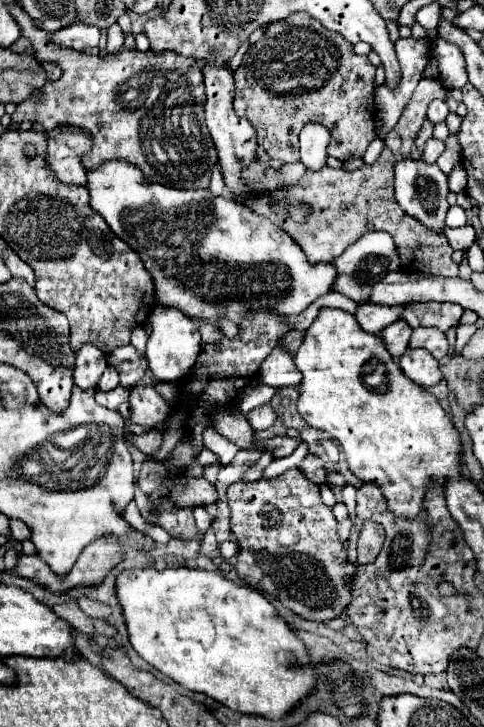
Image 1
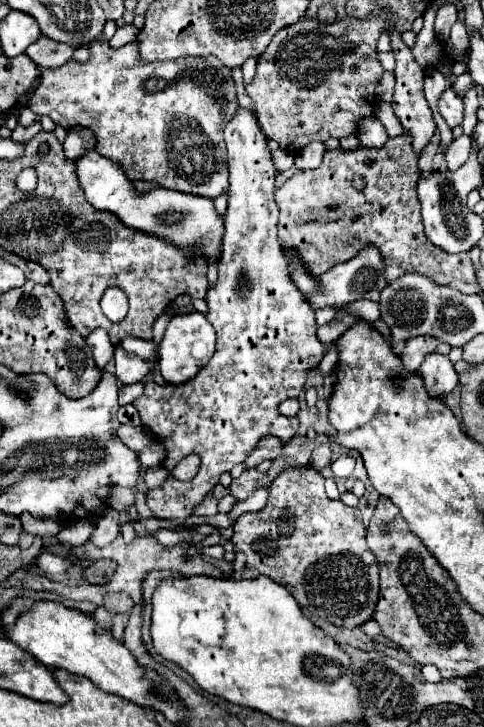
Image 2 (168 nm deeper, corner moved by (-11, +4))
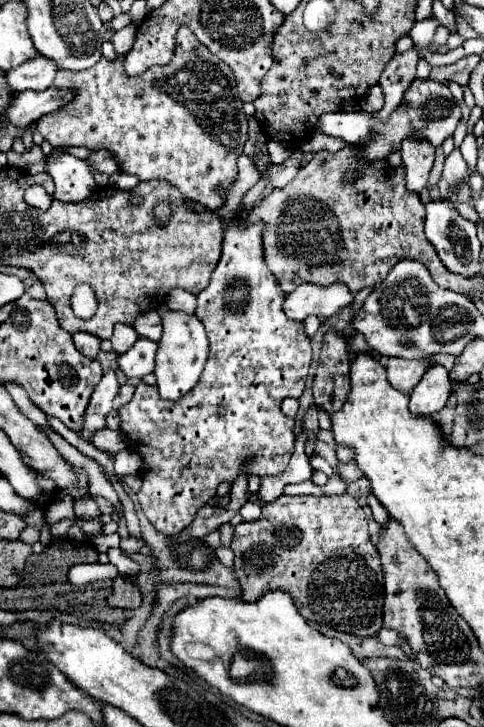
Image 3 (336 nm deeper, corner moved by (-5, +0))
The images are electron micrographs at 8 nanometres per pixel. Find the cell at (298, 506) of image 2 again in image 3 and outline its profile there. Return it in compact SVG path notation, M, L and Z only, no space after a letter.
M347 493L343 495L281 495L275 503L263 507L263 513L253 523L239 523L231 541L235 551L235 573L243 589L243 601L257 601L261 593L277 589L289 593L307 621L329 625L337 631L375 637L383 627L383 573L379 553L367 531L367 517L361 505Z

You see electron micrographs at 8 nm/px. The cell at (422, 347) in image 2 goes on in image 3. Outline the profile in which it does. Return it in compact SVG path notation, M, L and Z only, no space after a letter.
M389 359L387 361L387 381L391 387L401 393L411 393L413 387L421 381L429 359L425 361L405 361L405 359Z

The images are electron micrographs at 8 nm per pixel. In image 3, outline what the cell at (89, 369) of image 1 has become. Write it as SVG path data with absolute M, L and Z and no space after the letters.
M73 333L73 341L75 341L75 347L77 347L85 357L91 357L91 359L97 357L97 353L99 353L99 343L101 343L99 337L93 337L91 333Z

